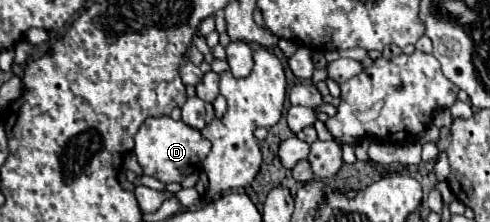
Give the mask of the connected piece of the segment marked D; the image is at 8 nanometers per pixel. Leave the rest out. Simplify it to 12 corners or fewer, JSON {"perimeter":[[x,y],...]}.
{"perimeter":[[170,115],[148,117],[134,153],[144,175],[182,183],[212,145]]}

